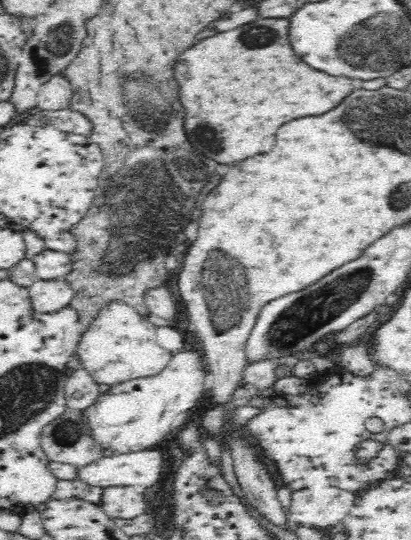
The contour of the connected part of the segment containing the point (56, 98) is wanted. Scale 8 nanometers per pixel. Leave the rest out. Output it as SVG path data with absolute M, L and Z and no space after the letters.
M61 72L51 77L40 88L34 103L35 106L45 111L68 111L72 97L71 81Z

